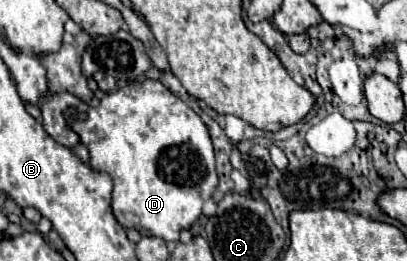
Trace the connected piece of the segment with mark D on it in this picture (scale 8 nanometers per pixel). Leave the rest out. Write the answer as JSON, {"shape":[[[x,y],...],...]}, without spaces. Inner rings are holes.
{"shape":[[[159,80],[131,82],[105,94],[103,100],[87,112],[85,120],[73,124],[73,130],[89,150],[89,166],[95,172],[105,172],[113,178],[113,216],[123,228],[135,228],[141,234],[147,230],[149,236],[177,242],[181,232],[199,220],[203,204],[217,188],[213,142],[207,134],[207,126],[203,126],[197,112],[193,112],[181,98],[173,96]]]}

